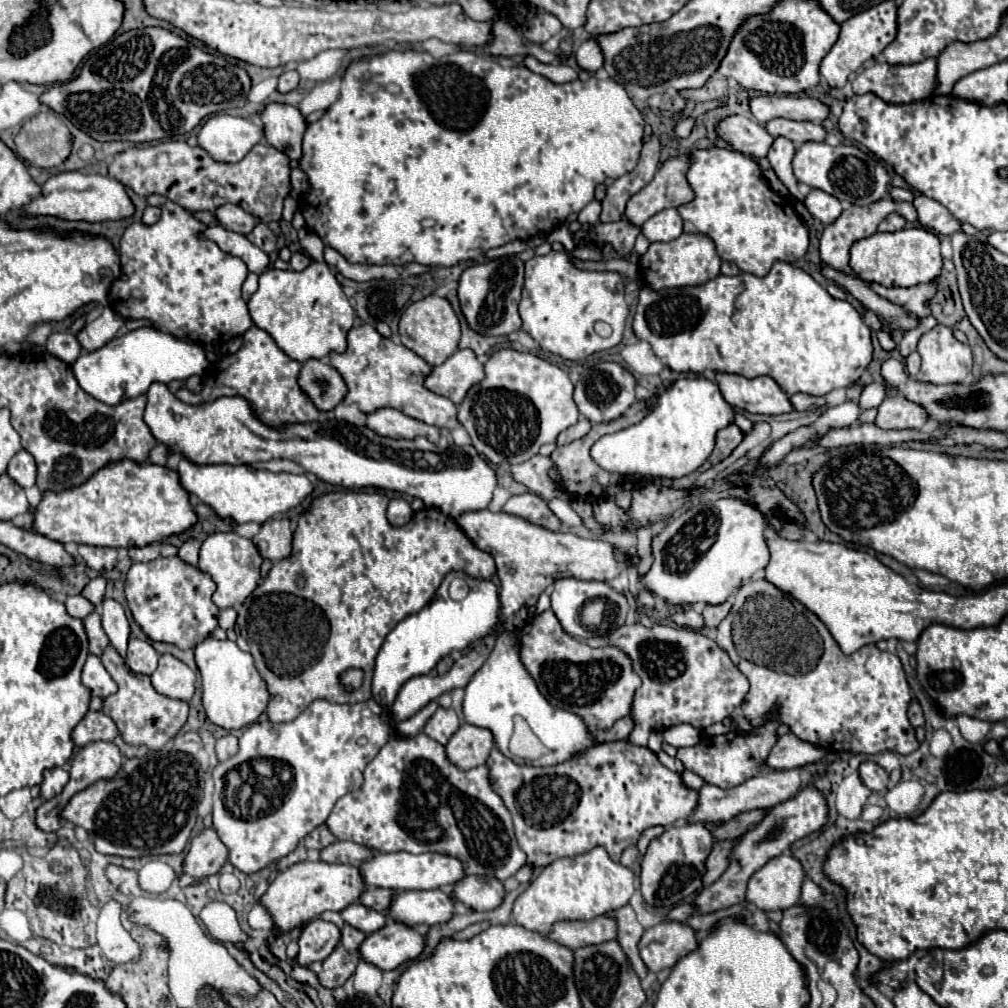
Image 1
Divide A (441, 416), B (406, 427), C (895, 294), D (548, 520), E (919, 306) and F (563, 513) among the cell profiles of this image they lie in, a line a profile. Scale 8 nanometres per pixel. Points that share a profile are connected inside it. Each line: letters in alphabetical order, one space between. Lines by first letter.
A
B
C E
D
F

